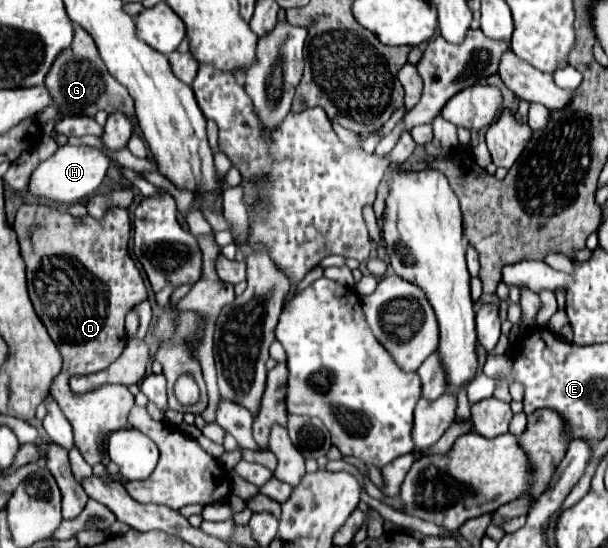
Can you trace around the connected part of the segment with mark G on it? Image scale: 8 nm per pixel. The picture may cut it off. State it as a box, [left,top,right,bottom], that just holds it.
[45,26,147,158]

